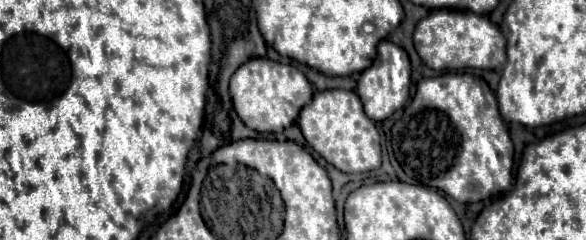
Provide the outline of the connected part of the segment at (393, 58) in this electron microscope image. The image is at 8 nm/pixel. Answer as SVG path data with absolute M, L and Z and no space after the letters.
M388 39L380 41L374 65L370 65L370 69L360 73L356 93L362 99L364 111L372 121L384 121L386 117L390 117L396 109L400 109L406 103L406 99L410 95L410 59L408 59L408 53Z

